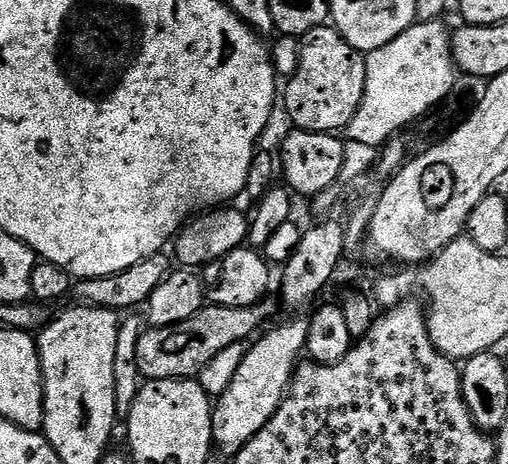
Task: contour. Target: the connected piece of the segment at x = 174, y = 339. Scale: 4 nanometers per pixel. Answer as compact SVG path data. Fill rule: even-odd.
M268 297L262 303L254 303L252 307L207 305L196 315L189 317L189 321L181 321L175 327L148 326L137 341L140 376L147 381L198 377L205 365L209 365L209 361L213 361L217 353L221 353L221 349L246 344L256 334L254 331L275 311L273 299Z

